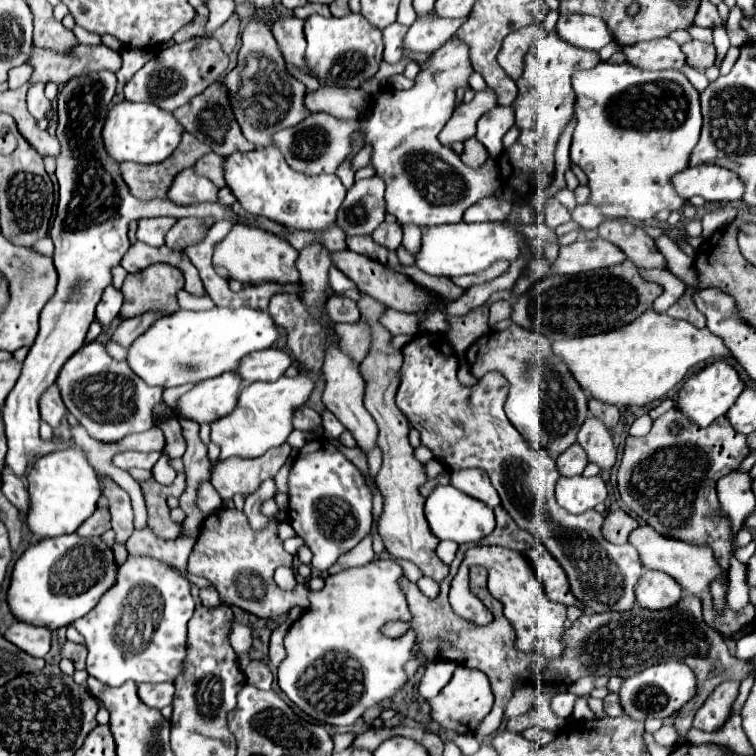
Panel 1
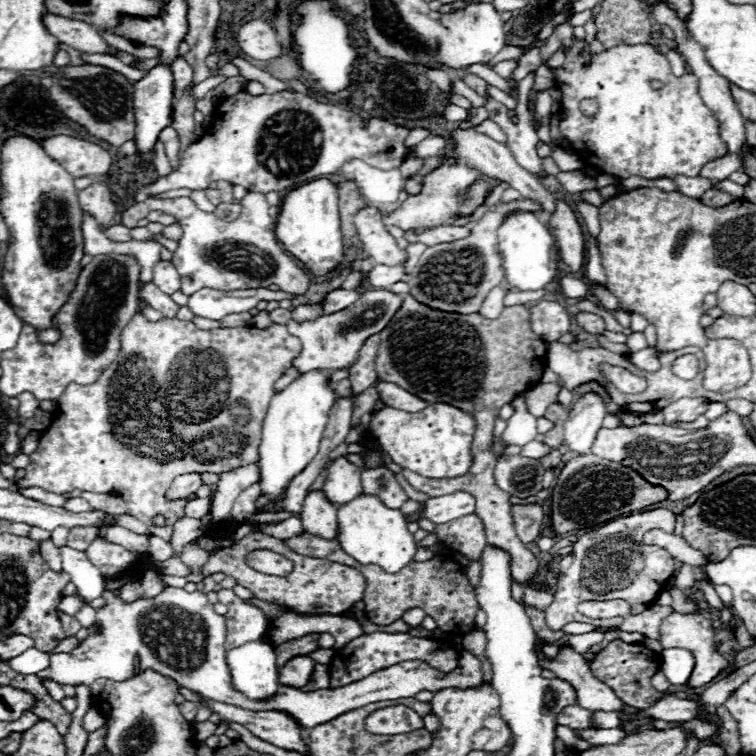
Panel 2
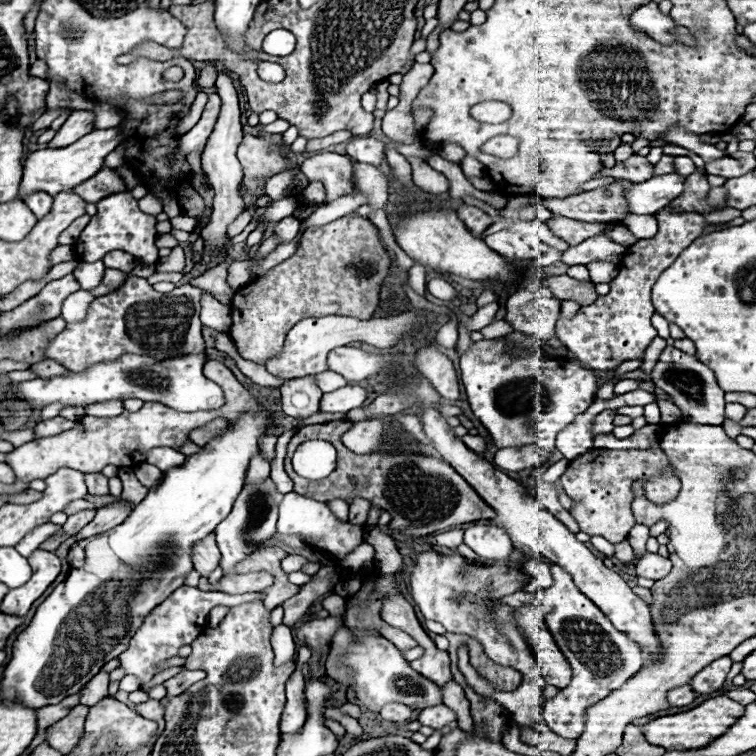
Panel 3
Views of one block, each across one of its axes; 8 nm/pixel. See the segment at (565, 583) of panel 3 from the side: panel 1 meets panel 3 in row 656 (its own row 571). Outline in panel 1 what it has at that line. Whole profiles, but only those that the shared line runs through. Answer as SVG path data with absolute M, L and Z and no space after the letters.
M418 332L402 348L402 354L404 354L404 364L400 368L396 406L406 416L410 426L420 432L420 444L432 450L434 458L440 460L450 472L464 470L464 468L482 468L484 472L488 472L492 486L500 494L506 512L516 520L520 528L532 532L548 548L548 552L552 552L552 556L560 562L560 566L568 574L572 594L586 606L588 612L610 612L610 610L626 612L634 608L636 606L634 588L642 576L642 564L636 548L632 548L630 544L626 546L610 544L600 532L604 516L598 514L596 510L588 510L584 514L570 514L556 504L554 484L556 478L560 478L560 474L556 472L554 460L548 456L544 448L532 448L532 444L528 444L520 436L520 432L510 424L510 420L504 414L504 402L508 398L508 388L510 388L508 380L494 370L484 374L482 380L472 388L458 384L456 372L448 370L446 364L446 356L452 356L452 348L444 334Z

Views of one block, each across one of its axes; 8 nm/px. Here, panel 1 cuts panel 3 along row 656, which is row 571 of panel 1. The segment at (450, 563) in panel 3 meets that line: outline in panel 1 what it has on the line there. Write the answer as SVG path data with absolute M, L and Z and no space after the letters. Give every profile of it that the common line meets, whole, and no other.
M474 546L464 556L466 564L480 564L488 568L490 594L502 602L504 616L516 630L516 648L522 652L534 652L542 648L546 658L556 658L562 654L562 632L566 622L566 606L548 600L543 584L536 580L536 570L528 556L502 546Z

